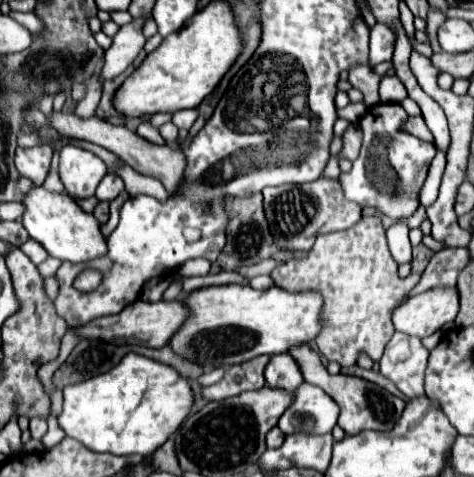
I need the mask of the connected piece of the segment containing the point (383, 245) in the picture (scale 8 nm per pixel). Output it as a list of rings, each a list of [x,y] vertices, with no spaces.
[[[364,214],[352,228],[330,232],[330,234],[320,234],[304,258],[284,260],[270,272],[270,278],[274,280],[276,286],[288,292],[314,290],[324,296],[324,330],[318,334],[316,344],[320,348],[320,354],[326,356],[330,362],[338,362],[342,368],[350,368],[356,364],[362,352],[368,354],[372,362],[378,362],[382,358],[384,348],[394,334],[390,316],[396,306],[406,302],[410,290],[418,284],[422,274],[412,272],[406,278],[400,278],[398,264],[392,258],[390,248],[388,248],[386,228],[382,224],[382,218],[378,214]]]

